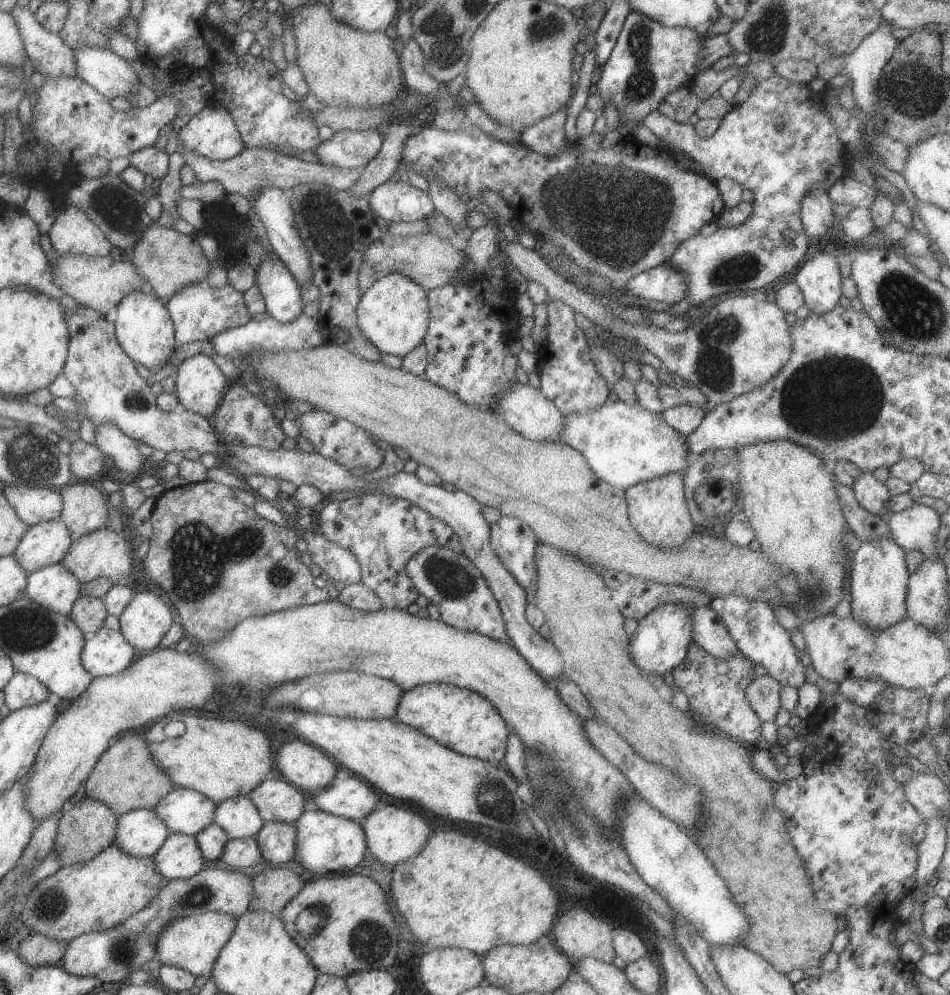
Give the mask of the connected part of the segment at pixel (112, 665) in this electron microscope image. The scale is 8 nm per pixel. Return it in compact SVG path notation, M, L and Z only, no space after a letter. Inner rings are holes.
M99 628L85 640L81 650L81 664L93 676L113 676L133 664L133 646L121 632Z

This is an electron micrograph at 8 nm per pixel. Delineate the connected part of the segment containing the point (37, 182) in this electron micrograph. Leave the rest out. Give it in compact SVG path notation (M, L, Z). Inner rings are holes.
M43 76L43 86L33 88L37 94L37 102L31 106L33 122L31 126L21 126L21 146L19 152L33 152L37 158L37 170L33 170L29 164L23 166L17 162L15 170L11 172L11 178L21 180L29 188L47 188L53 194L53 204L57 208L57 218L47 232L47 236L53 242L53 248L59 256L93 256L93 258L105 258L111 252L111 242L105 238L105 234L87 218L87 214L67 204L67 190L71 184L79 182L83 176L79 172L79 164L93 156L101 156L105 160L113 160L117 156L129 158L135 152L141 152L145 148L151 148L159 136L161 130L173 122L173 118L179 112L179 100L177 98L157 98L147 108L129 108L125 112L115 110L109 104L109 98L99 94L95 88L91 88L81 78L69 78L69 76ZM51 160L63 164L63 178L59 182L53 180L51 172Z

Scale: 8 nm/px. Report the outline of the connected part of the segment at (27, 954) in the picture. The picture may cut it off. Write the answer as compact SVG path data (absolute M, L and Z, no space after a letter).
M31 932L27 938L15 944L15 952L25 960L29 966L59 966L63 954L67 950L67 942L53 940L45 934Z

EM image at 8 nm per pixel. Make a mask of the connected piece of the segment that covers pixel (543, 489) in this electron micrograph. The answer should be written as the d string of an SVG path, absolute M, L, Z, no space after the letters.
M321 344L321 346L315 346L311 350L299 350L299 352L277 352L277 354L265 354L265 358L259 358L257 360L257 372L251 372L251 378L257 380L257 374L263 374L271 386L275 390L281 390L285 396L289 396L291 400L305 400L309 404L313 404L317 410L323 410L323 412L329 412L337 418L343 418L347 422L353 422L357 426L361 426L363 430L367 430L369 436L373 436L375 442L379 442L381 446L387 446L387 448L393 448L397 452L401 452L405 458L411 458L415 460L419 466L427 466L431 470L435 470L439 474L439 478L449 484L455 484L459 488L459 492L467 492L469 496L473 496L481 506L491 506L495 510L501 512L501 516L507 516L507 518L519 518L521 522L525 522L537 536L537 540L545 546L553 546L561 552L569 552L573 554L575 558L583 560L587 566L593 566L593 568L603 568L603 570L615 570L615 572L623 572L623 574L629 574L633 578L643 578L647 582L655 582L655 584L661 584L661 586L681 586L681 588L693 588L693 590L699 590L703 594L707 594L709 598L723 598L723 596L745 596L745 598L751 598L751 600L757 600L757 602L767 602L771 608L773 606L787 606L787 600L785 600L785 594L777 588L777 578L781 576L779 568L769 562L769 558L763 556L763 552L753 552L749 546L741 548L741 546L733 546L731 540L725 540L725 538L713 538L715 532L711 536L703 536L699 532L693 532L683 544L679 546L673 546L673 548L663 548L663 546L651 546L647 544L639 534L637 530L633 528L631 520L629 520L629 514L627 514L627 500L625 500L625 488L619 488L619 486L611 486L607 482L603 482L601 478L597 478L597 474L593 474L593 470L589 468L585 456L581 452L577 452L575 448L571 448L569 444L563 444L561 440L559 442L535 442L535 440L529 440L525 436L521 436L519 432L515 432L501 416L497 416L495 412L491 410L483 410L483 408L475 408L475 406L469 406L465 402L461 402L461 398L457 398L457 394L451 394L447 392L445 388L441 386L435 386L433 382L427 382L423 376L415 376L411 372L405 372L405 370L395 370L391 366L385 366L381 362L367 362L351 352L347 352L345 348L341 346L333 346L333 344Z

